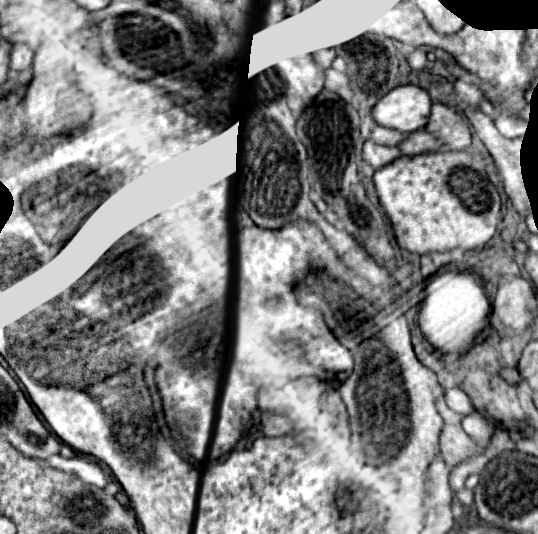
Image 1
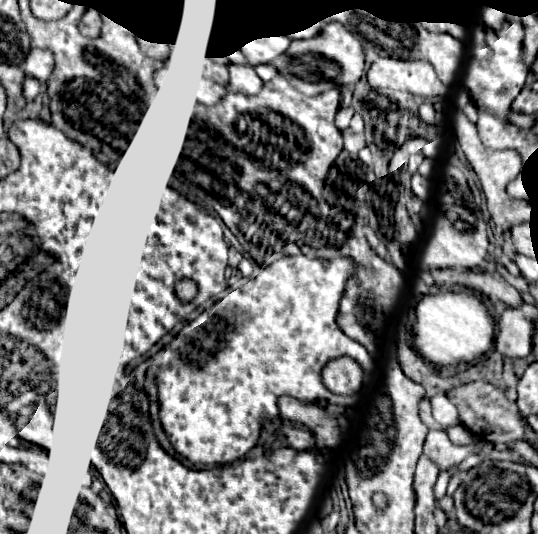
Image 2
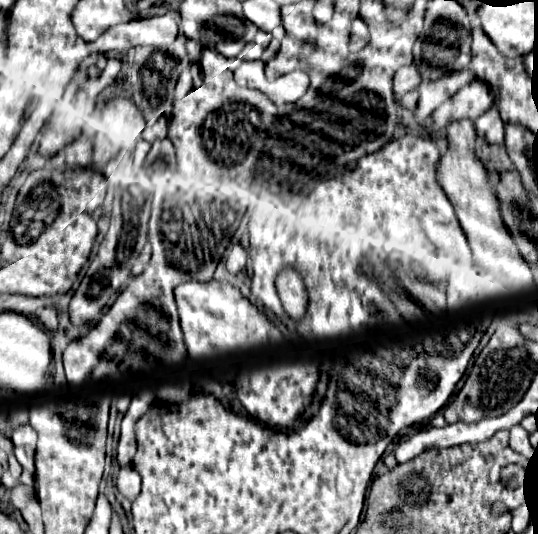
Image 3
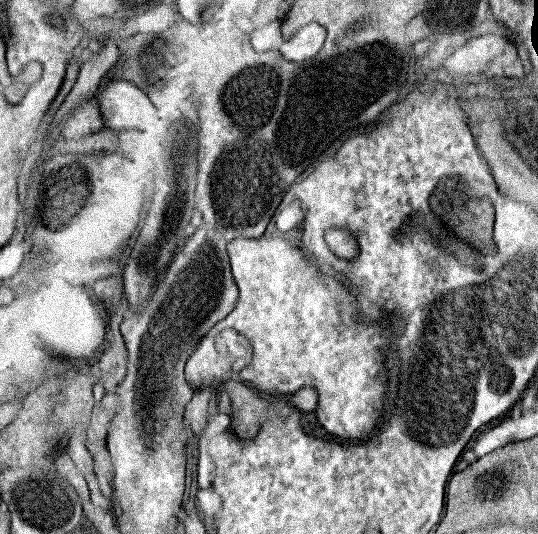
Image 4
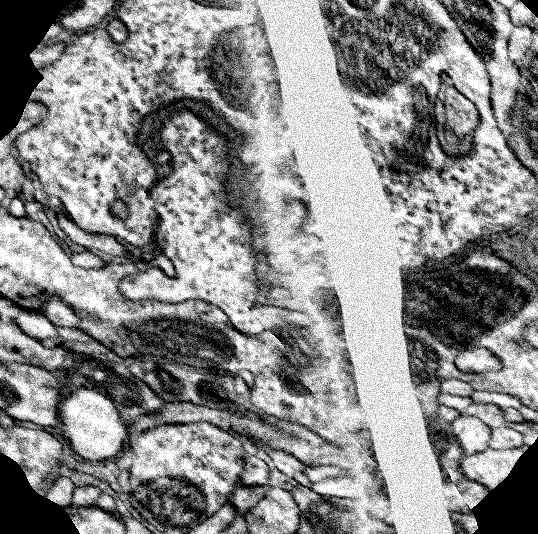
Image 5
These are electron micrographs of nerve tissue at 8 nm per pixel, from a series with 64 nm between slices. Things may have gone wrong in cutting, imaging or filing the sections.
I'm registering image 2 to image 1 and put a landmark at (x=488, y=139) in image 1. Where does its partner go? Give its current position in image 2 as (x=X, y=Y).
(x=470, y=151)

